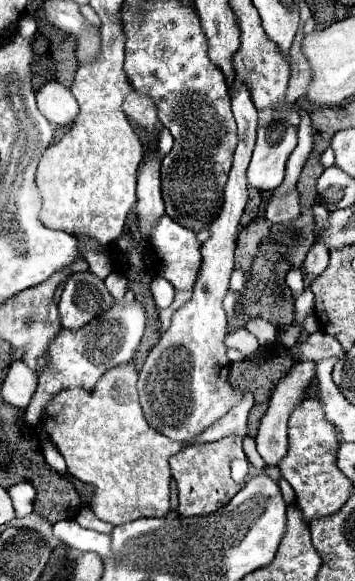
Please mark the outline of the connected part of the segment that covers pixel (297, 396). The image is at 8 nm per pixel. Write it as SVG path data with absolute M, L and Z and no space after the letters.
M299 361L289 373L287 377L283 377L279 381L279 385L275 387L273 395L271 395L271 403L269 403L269 409L267 413L263 415L261 419L261 425L259 425L259 433L255 437L255 443L257 443L257 451L259 455L263 457L263 461L267 465L277 465L285 453L287 453L287 419L291 415L291 409L295 409L295 405L299 405L303 399L305 399L305 389L309 385L309 381L315 377L315 363L313 361Z

